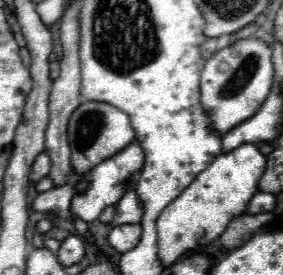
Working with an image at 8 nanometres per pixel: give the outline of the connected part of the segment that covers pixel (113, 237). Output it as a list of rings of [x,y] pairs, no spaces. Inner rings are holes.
[[[122,224],[122,226],[114,226],[110,230],[108,242],[122,254],[122,252],[136,248],[136,244],[140,242],[140,236],[142,236],[140,224]]]

